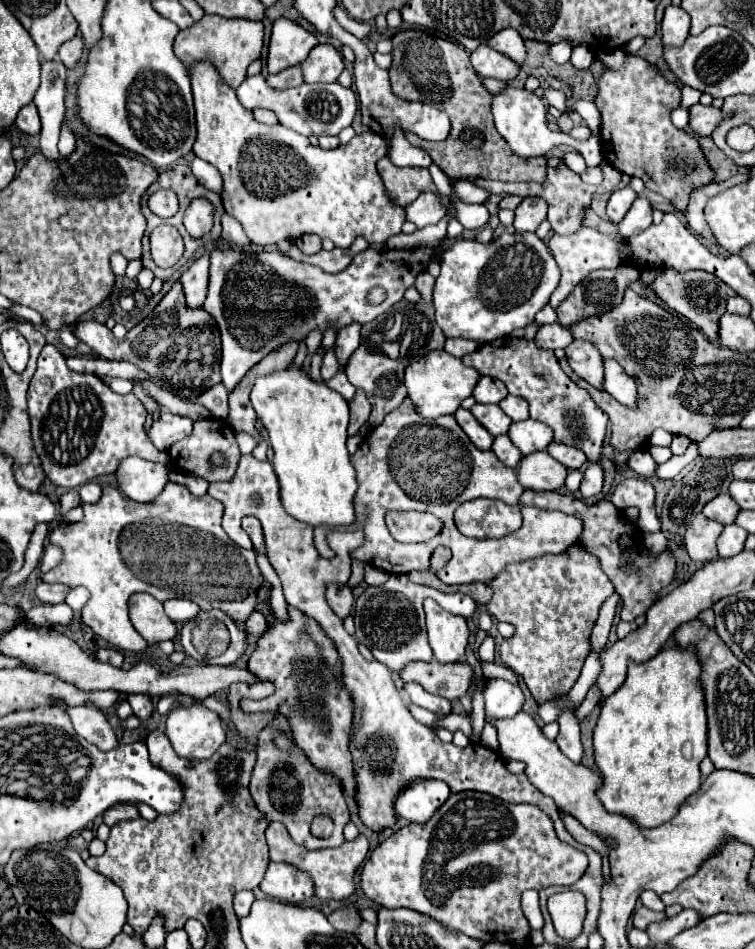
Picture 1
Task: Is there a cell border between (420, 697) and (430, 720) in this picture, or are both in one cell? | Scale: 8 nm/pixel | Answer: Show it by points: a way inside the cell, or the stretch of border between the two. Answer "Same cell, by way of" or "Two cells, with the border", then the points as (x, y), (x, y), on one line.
Two cells, with the border (408, 702), (414, 703), (416, 706), (432, 711), (433, 713), (437, 713), (441, 717)

